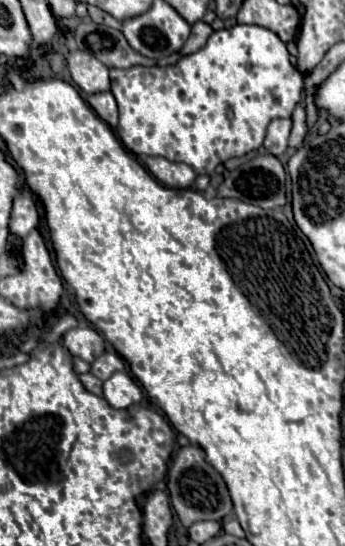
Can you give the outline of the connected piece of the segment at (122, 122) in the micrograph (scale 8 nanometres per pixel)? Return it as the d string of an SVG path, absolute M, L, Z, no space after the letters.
M235 25L231 29L219 29L213 31L213 35L209 37L207 45L201 47L199 51L185 55L179 59L177 65L169 65L169 67L129 67L129 69L111 69L111 93L117 99L119 105L119 127L117 127L117 135L123 141L123 145L135 153L135 155L161 155L165 159L171 161L181 161L187 163L197 175L205 175L211 173L219 163L227 161L229 157L241 157L253 149L259 149L263 145L265 139L265 131L271 119L275 117L291 117L295 105L301 101L301 91L303 91L303 75L291 65L289 61L289 51L285 47L285 43L269 29L259 27L259 25Z

